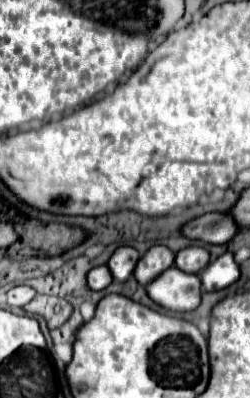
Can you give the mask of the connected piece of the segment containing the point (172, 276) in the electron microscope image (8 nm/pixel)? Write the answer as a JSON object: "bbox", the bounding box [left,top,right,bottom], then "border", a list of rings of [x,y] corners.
{"bbox":[147,265,201,311],"border":[[[173,265],[147,285],[147,293],[157,305],[169,311],[193,311],[201,303],[201,279],[197,275],[181,273],[181,269]]]}

